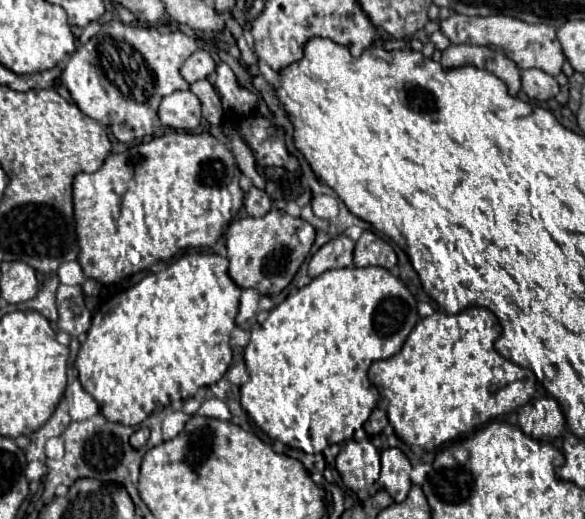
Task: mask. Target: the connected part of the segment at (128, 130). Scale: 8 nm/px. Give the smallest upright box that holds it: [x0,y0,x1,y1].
[62,20,198,142]

